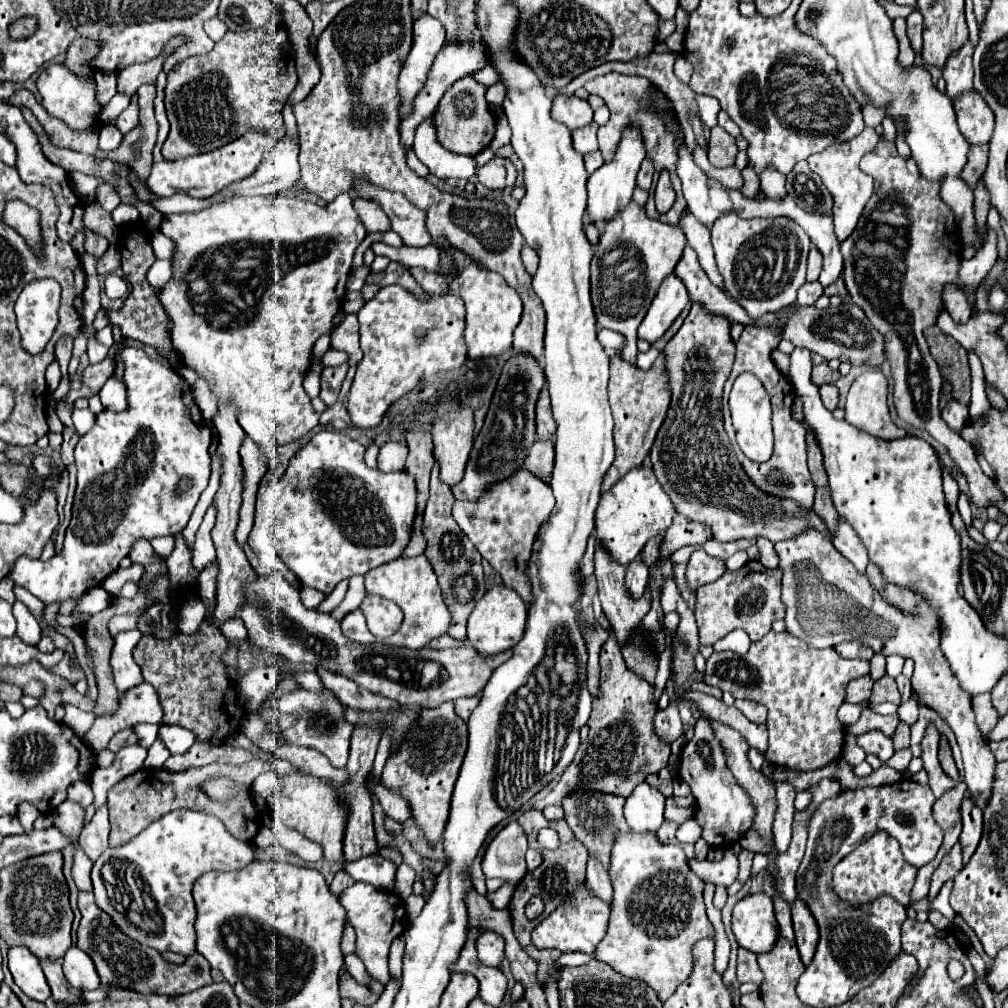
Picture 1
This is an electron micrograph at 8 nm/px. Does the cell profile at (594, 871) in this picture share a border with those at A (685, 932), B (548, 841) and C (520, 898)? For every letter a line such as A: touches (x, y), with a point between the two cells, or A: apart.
A: touches (611, 884)
B: apart
C: touches (585, 867)

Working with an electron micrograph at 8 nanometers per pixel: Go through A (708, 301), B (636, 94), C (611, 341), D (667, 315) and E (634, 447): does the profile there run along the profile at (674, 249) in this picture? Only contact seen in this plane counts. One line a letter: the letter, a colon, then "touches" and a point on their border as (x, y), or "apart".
A: touches (679, 258)
B: touches (658, 220)
C: touches (617, 333)
D: touches (650, 304)
E: touches (624, 359)

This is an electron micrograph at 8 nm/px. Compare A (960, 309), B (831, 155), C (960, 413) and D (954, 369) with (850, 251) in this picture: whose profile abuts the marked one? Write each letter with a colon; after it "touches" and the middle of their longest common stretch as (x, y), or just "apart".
A: touches (945, 289)
B: touches (872, 193)
C: touches (947, 424)
D: touches (930, 351)

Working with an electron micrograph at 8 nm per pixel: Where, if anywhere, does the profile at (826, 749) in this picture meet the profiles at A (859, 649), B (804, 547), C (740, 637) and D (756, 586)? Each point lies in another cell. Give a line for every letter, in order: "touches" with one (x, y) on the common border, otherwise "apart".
A: touches (848, 658)
B: touches (806, 641)
C: touches (735, 652)
D: touches (762, 637)

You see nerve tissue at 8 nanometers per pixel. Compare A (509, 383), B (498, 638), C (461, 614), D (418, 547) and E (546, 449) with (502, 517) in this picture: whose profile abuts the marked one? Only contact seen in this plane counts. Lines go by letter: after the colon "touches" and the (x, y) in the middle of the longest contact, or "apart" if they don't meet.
A: touches (487, 486)
B: touches (516, 592)
C: touches (464, 532)
D: apart
E: touches (536, 476)

